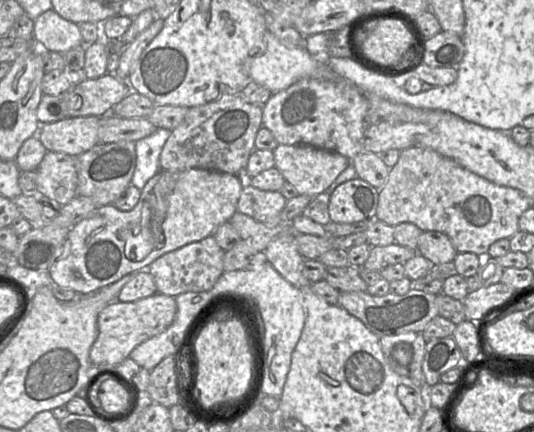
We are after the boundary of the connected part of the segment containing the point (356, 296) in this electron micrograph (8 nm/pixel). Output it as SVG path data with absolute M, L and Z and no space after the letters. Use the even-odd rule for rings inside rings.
M410 289L404 295L388 293L372 296L367 291L340 292L338 305L358 318L378 337L405 332L422 333L427 324L438 315L437 295L422 290Z

